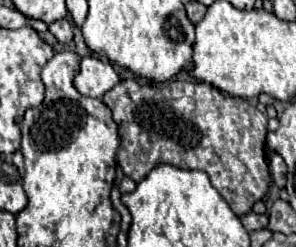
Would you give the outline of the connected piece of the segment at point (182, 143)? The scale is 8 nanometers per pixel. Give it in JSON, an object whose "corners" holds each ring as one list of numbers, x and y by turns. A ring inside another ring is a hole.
{"corners":[[132,78,118,82,110,92,102,96,102,102,112,110,114,122,120,126,122,144,118,152,118,164,124,170,124,174,134,182,144,180,160,164,172,164,176,168,188,168,188,170,202,170,208,174,212,186,222,194,222,198,228,202,228,206,236,216,246,216,248,212,252,212,254,202,258,202,266,194,270,186,270,170,264,154,268,118,248,100,228,96,204,82,174,80,164,84,140,84,138,80],[178,96,194,98,196,110,190,116,168,116,170,102]]}

